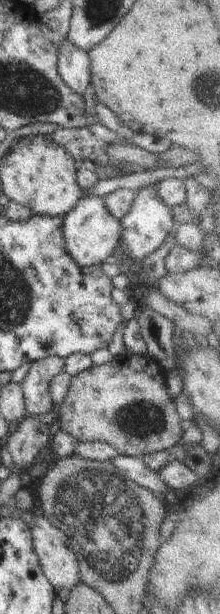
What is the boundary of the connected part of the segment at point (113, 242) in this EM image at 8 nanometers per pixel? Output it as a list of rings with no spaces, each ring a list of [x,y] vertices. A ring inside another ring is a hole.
[[[83,196],[63,217],[62,230],[66,250],[81,267],[101,266],[111,254],[120,249],[122,225],[110,211],[107,211],[104,199],[105,197],[101,196]]]

